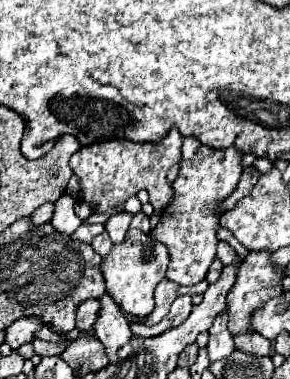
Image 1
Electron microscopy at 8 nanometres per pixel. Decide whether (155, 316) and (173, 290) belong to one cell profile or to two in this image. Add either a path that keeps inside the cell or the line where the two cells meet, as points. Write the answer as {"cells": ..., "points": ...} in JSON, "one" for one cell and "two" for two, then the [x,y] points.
{"cells":"one","points":[[166,303]]}

